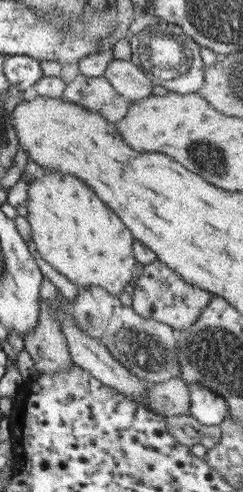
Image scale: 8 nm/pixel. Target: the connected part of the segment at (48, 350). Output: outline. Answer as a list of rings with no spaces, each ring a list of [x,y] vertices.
[[[43,300],[38,301],[38,304],[36,324],[22,340],[38,373],[50,374],[68,368],[73,363],[56,315]]]

